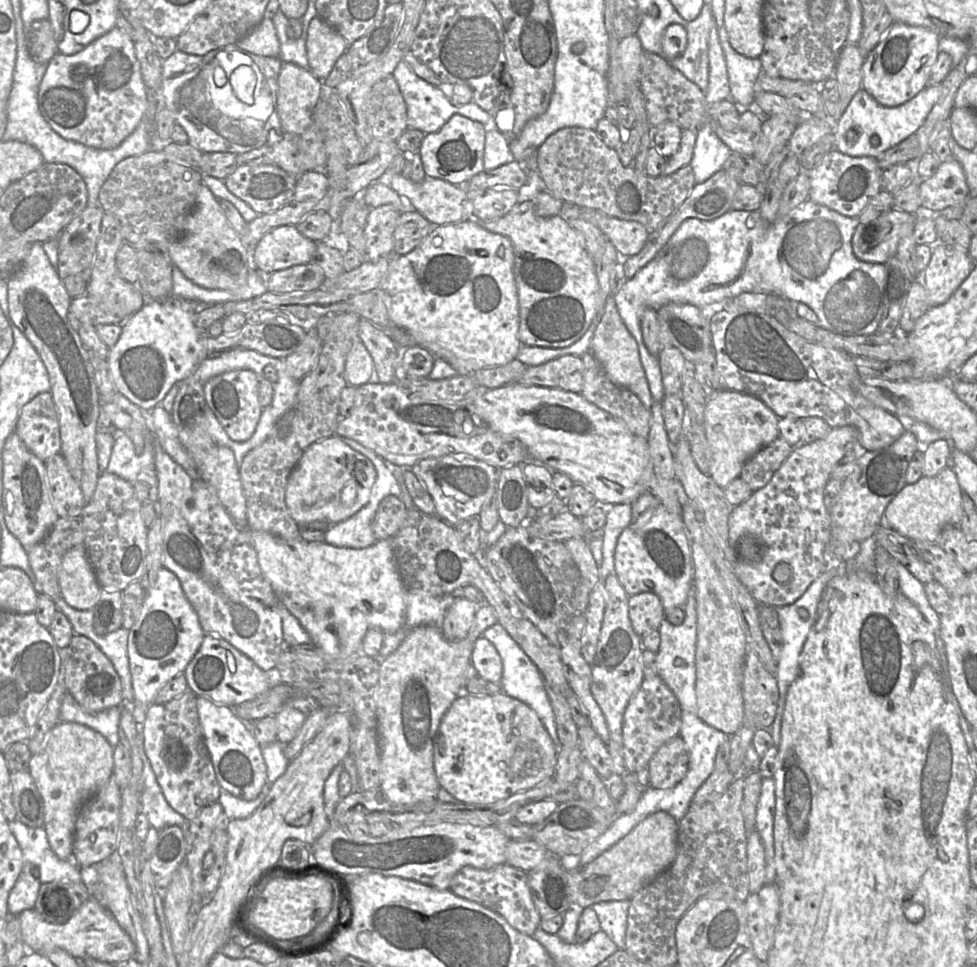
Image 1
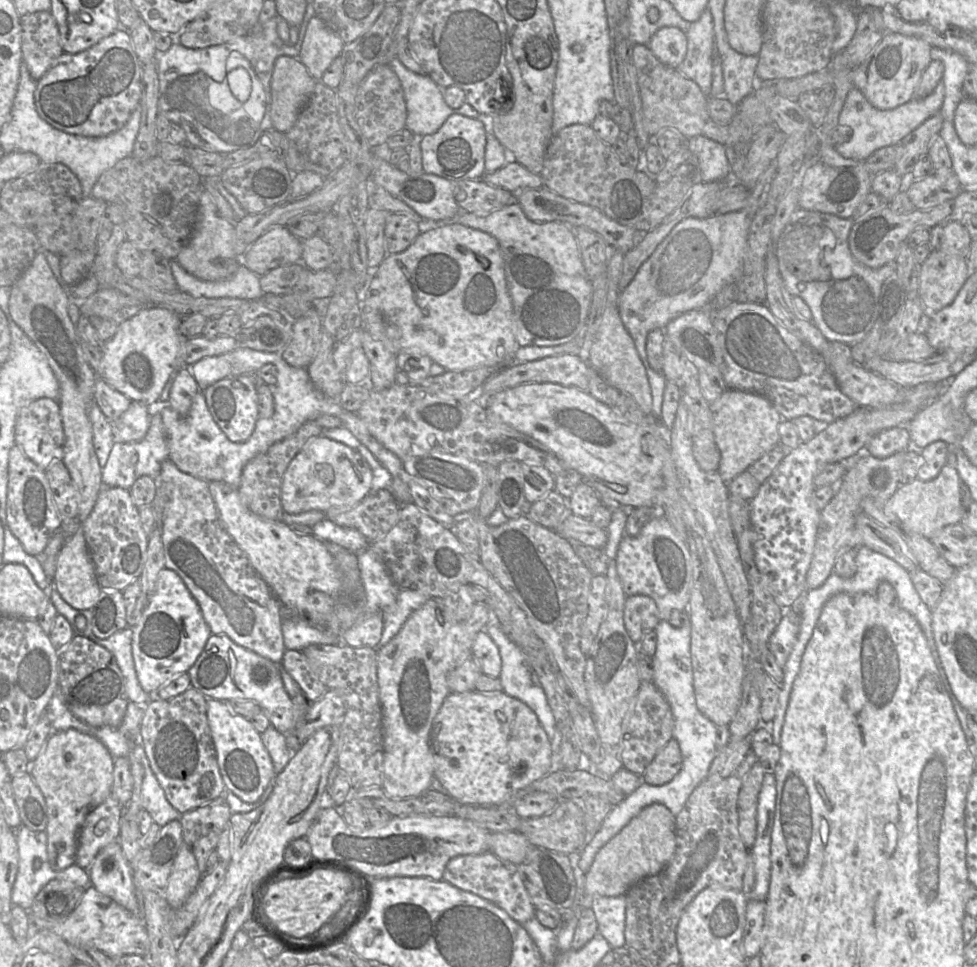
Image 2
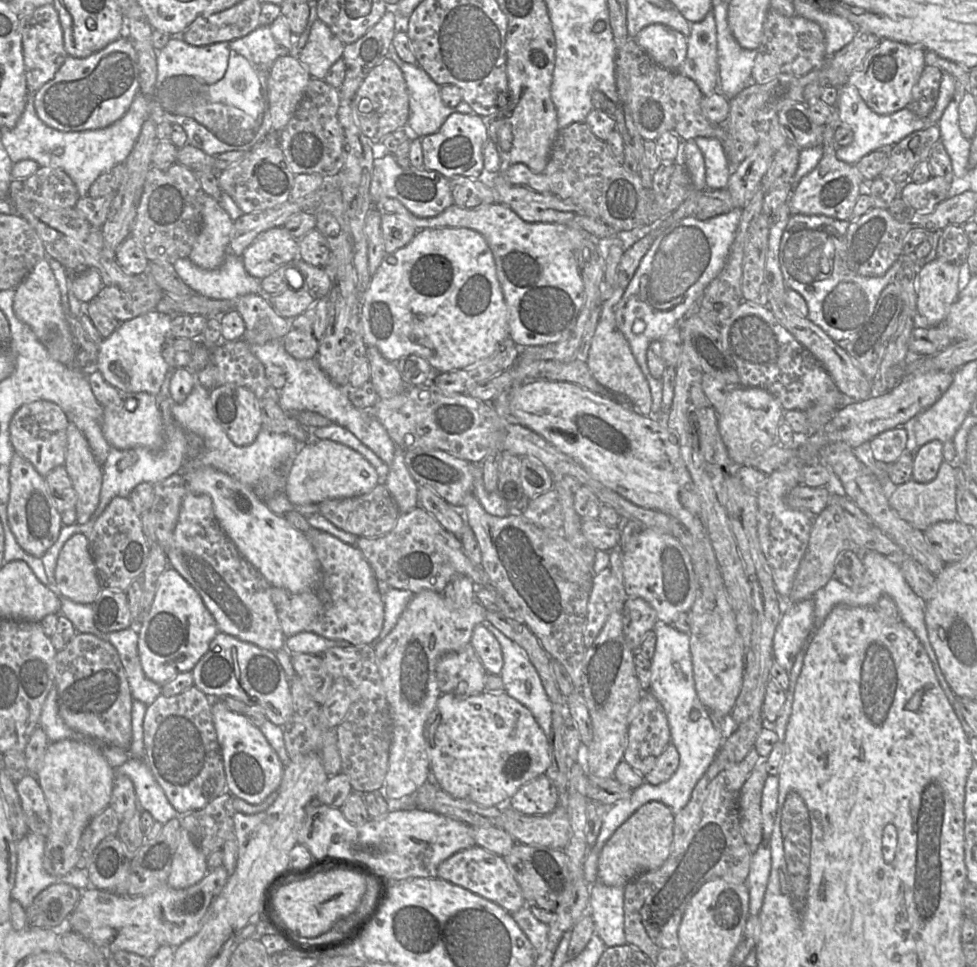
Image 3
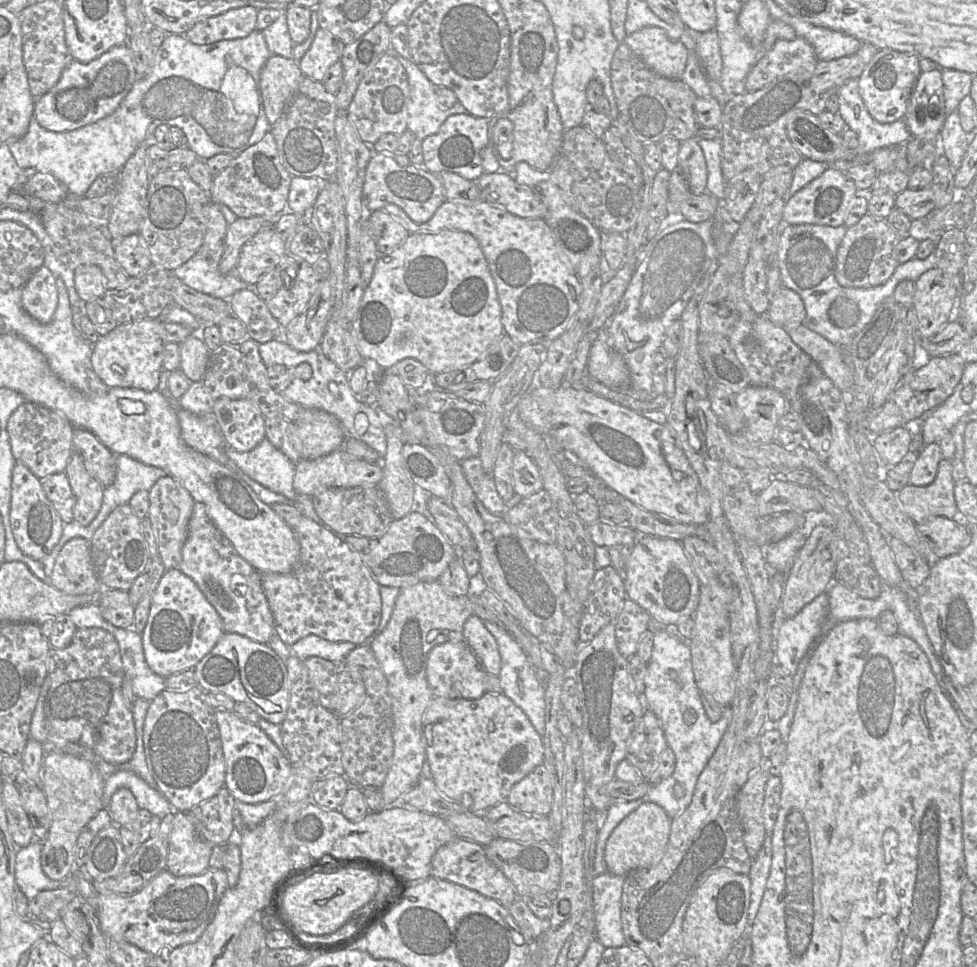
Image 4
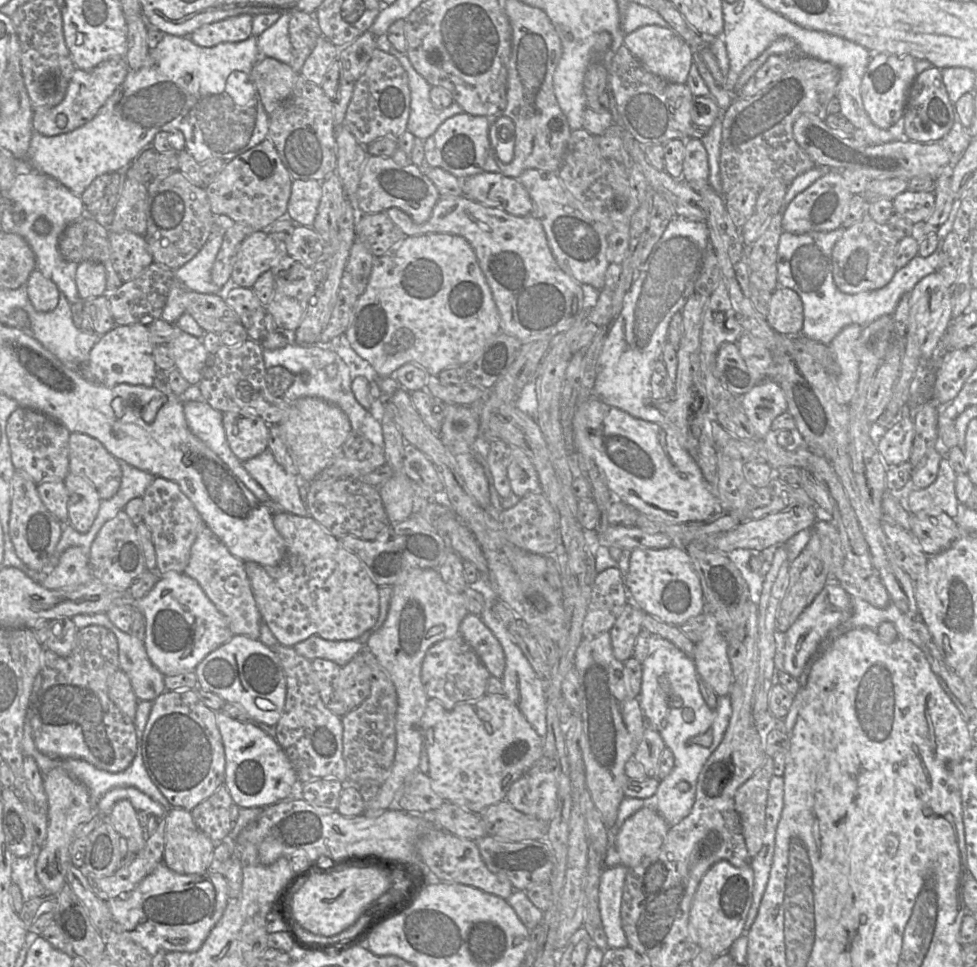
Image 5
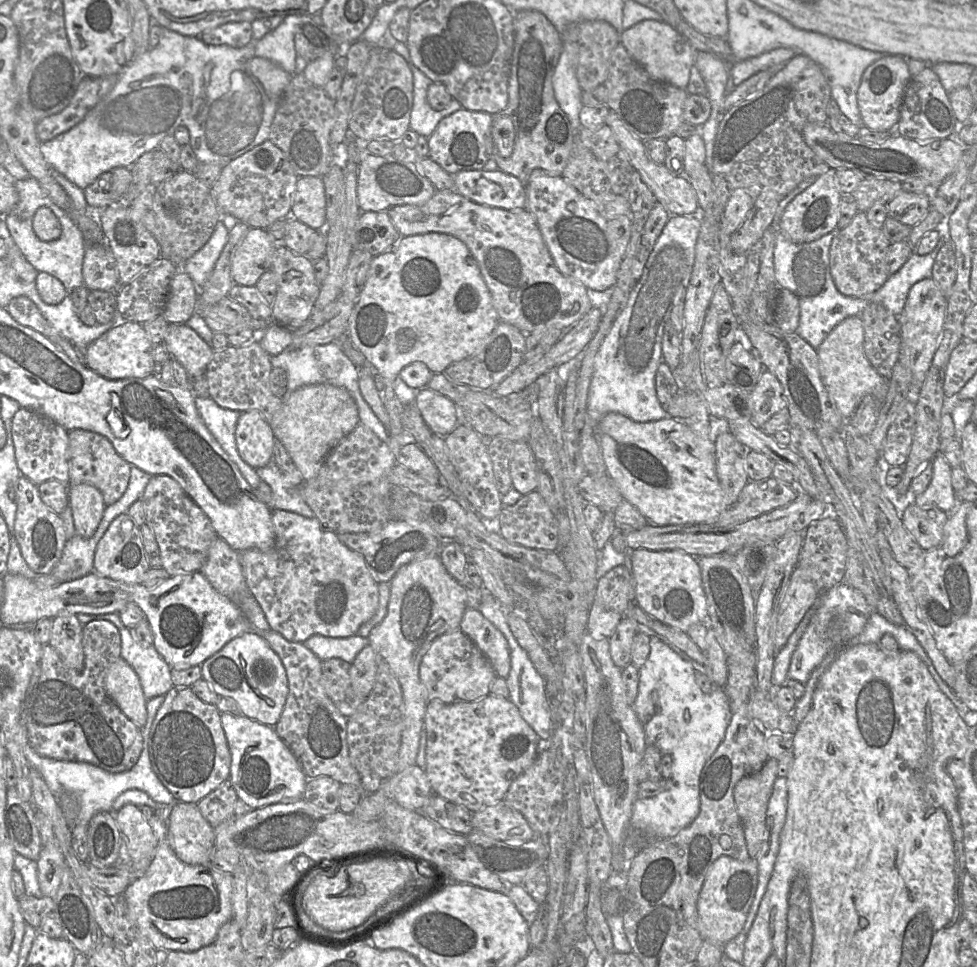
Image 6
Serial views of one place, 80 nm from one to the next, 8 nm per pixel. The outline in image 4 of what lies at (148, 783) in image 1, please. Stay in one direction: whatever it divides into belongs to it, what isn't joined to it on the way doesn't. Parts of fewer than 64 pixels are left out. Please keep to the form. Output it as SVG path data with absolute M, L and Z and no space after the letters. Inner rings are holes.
M119 770L105 777L103 791L103 808L108 808L112 795L121 787L126 787L135 796L140 809L148 810L159 818L175 812L173 805L157 789L149 786L143 779L133 772Z

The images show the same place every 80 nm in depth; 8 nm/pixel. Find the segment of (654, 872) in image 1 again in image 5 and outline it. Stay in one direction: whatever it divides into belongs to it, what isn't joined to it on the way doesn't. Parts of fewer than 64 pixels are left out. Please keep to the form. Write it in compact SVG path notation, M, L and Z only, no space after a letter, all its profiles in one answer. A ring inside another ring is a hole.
M644 807L629 817L616 836L620 863L633 867L661 848L670 826L655 810Z

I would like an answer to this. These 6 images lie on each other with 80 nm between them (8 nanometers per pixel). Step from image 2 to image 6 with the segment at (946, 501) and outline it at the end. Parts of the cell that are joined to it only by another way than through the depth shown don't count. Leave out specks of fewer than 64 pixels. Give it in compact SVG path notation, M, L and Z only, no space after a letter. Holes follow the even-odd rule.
M937 453L931 461L932 479L928 488L916 495L914 504L918 507L936 506L951 513L959 503L952 487L952 467L941 453Z

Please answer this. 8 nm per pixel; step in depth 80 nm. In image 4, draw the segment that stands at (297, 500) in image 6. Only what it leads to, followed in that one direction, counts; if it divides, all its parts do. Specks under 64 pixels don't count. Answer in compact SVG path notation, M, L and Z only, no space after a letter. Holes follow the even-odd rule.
M265 437L254 449L238 452L226 446L226 455L247 476L279 493L290 503L296 500L293 487L295 465Z

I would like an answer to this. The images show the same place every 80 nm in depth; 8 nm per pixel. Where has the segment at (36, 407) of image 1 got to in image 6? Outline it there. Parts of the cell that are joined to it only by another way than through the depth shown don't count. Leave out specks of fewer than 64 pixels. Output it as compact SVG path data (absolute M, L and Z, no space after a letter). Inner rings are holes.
M20 407L12 421L15 459L22 475L38 485L56 479L69 483L69 438L64 427L33 410Z

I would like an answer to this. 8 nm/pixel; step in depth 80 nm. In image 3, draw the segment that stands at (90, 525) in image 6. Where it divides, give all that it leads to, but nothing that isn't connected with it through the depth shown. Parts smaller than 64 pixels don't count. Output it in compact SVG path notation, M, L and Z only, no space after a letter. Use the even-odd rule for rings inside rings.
M73 422L67 427L67 449L64 463L77 494L76 522L88 522L100 501L102 468L95 460L83 433Z

